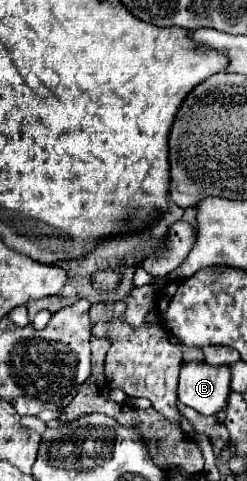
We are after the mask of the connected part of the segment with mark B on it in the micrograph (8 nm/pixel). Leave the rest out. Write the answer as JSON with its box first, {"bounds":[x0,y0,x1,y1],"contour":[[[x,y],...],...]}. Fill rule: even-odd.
{"bounds":[178,361,230,415],"contour":[[[190,361],[182,365],[180,371],[180,385],[178,385],[178,401],[186,407],[202,415],[216,415],[220,409],[226,407],[226,395],[230,393],[230,367],[228,365],[208,365]]]}

